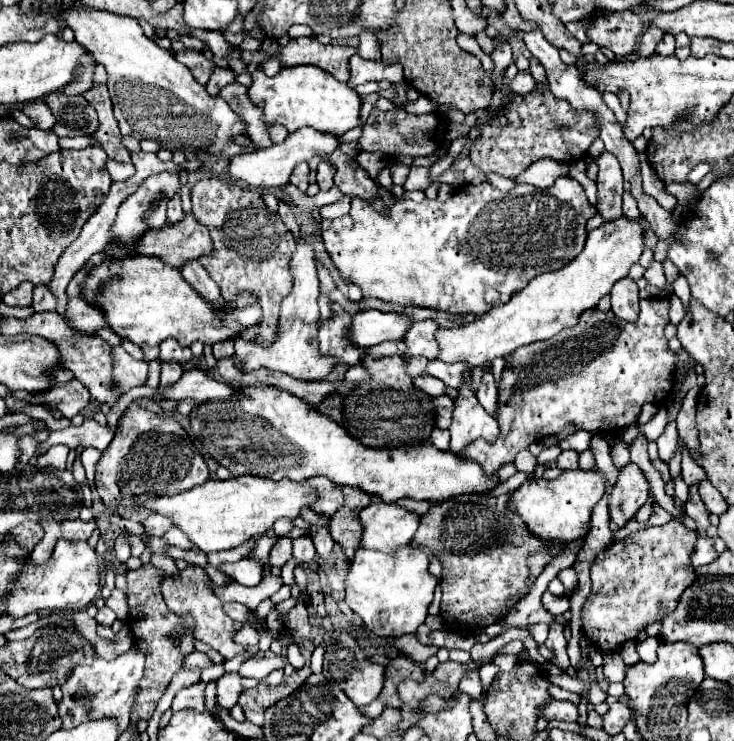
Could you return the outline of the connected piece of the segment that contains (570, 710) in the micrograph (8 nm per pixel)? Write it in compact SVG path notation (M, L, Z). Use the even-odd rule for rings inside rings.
M554 700L544 706L544 712L554 712L554 714L540 714L540 717L548 720L564 720L564 722L576 722L578 720L578 710L572 702L568 700Z

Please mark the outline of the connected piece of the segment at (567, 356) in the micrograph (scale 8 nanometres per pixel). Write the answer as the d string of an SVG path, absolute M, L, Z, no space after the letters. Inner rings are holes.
M644 298L640 300L640 314L636 322L618 320L612 314L600 318L600 310L592 308L580 316L578 326L566 328L550 340L522 346L512 354L512 370L502 372L498 386L500 414L496 422L500 426L500 436L496 442L476 440L472 446L466 446L464 458L480 462L488 474L498 472L504 464L514 462L516 454L528 448L532 442L538 442L546 436L558 434L566 424L576 424L580 430L600 434L604 430L620 430L638 420L640 408L646 402L662 404L674 388L674 370L678 364L676 352L668 348L664 328L668 324L670 302L666 298Z

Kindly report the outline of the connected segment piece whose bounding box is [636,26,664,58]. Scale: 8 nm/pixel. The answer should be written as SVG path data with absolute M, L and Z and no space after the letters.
M650 26L650 28L646 30L646 34L642 34L642 38L640 38L640 44L638 44L636 54L642 56L642 58L652 56L652 54L654 54L654 48L656 48L656 44L662 40L662 36L664 36L664 32L656 30L656 26Z

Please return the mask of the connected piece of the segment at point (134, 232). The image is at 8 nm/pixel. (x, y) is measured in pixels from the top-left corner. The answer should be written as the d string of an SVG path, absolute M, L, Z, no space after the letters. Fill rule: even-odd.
M162 172L156 176L150 176L148 180L144 180L144 184L136 190L136 194L128 196L120 208L118 208L118 216L116 222L112 226L114 232L114 242L110 242L106 246L106 254L114 256L114 258L124 258L124 256L132 256L134 254L134 240L138 236L142 236L148 228L162 228L166 224L166 204L174 198L176 190L180 190L180 174L170 174L170 172Z

